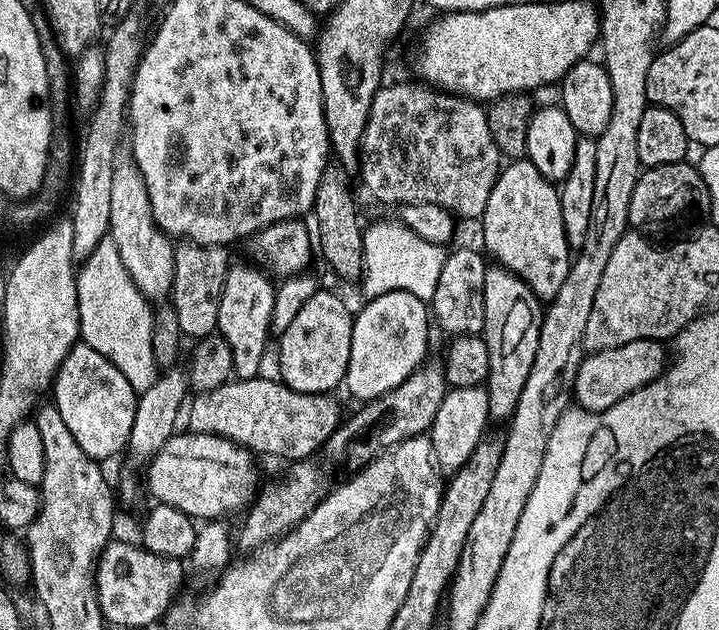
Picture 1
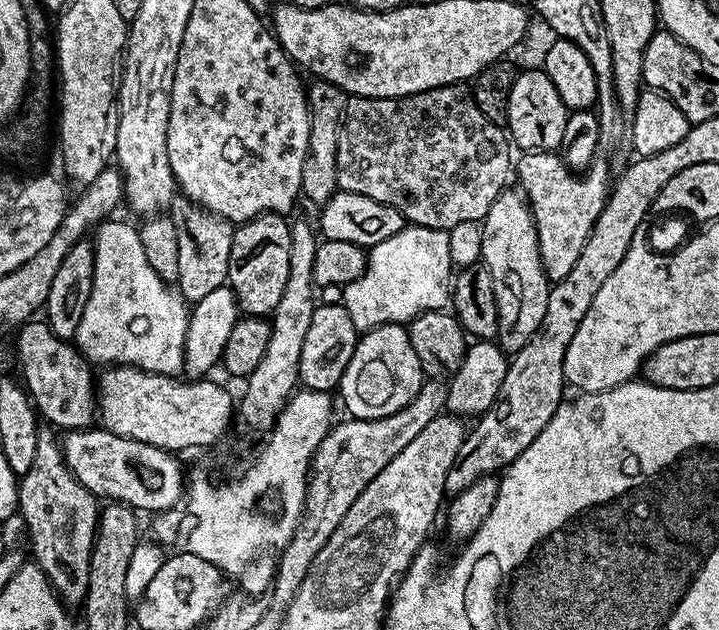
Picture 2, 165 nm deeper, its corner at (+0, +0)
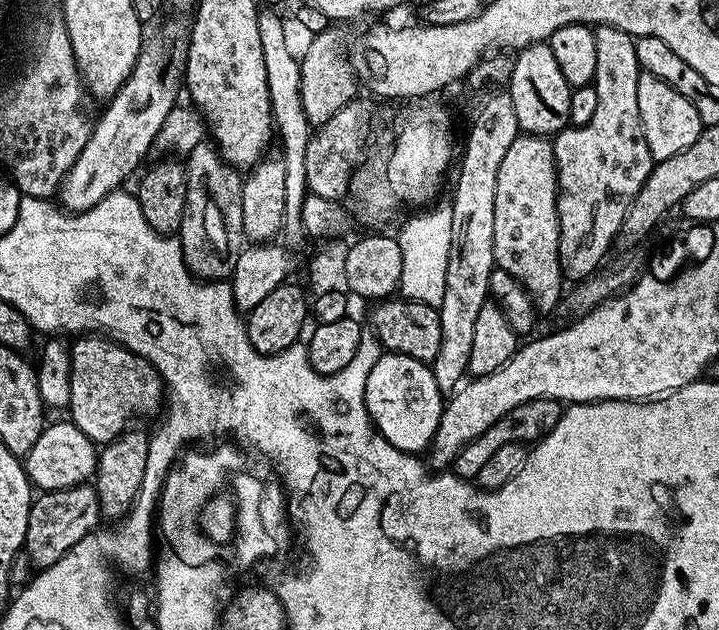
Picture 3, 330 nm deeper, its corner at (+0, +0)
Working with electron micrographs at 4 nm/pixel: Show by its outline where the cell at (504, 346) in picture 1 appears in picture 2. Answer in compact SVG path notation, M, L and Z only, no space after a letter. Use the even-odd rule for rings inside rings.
M505 190L498 194L494 206L484 216L484 237L480 240L482 263L490 270L490 282L494 282L494 302L498 306L498 330L496 340L506 354L514 354L530 342L530 338L542 326L542 314L546 314L550 281L544 273L540 257L536 223L523 191Z

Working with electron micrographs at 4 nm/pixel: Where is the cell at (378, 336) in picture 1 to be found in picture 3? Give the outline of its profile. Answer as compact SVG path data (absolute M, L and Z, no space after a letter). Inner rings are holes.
M385 351L378 362L374 362L370 378L366 378L364 401L376 431L386 438L386 442L403 452L420 454L436 437L446 396L440 390L440 381L434 378L431 367L425 361Z

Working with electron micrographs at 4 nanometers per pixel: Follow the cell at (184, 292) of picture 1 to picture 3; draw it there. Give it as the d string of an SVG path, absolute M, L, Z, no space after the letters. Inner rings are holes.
M215 143L194 146L183 161L185 174L185 208L178 231L184 263L189 272L201 280L231 277L246 244L242 226L242 176L220 155Z

